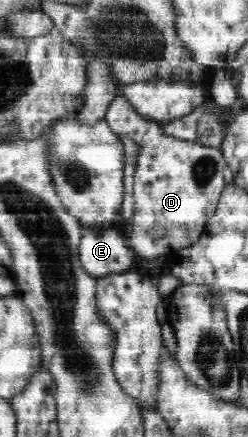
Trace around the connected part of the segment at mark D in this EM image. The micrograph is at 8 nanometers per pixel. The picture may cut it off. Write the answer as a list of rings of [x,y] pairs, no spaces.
[[[118,94],[109,105],[106,121],[113,132],[139,145],[140,154],[134,172],[133,186],[135,214],[132,217],[132,234],[128,239],[128,245],[139,259],[147,260],[150,264],[150,276],[156,278],[156,275],[163,274],[163,270],[168,271],[168,265],[164,267],[153,265],[158,256],[180,247],[191,246],[203,234],[207,221],[217,208],[222,188],[226,185],[225,174],[223,174],[226,161],[220,147],[205,146],[198,142],[167,136],[160,128],[160,122],[137,114],[132,104],[121,94]]]

